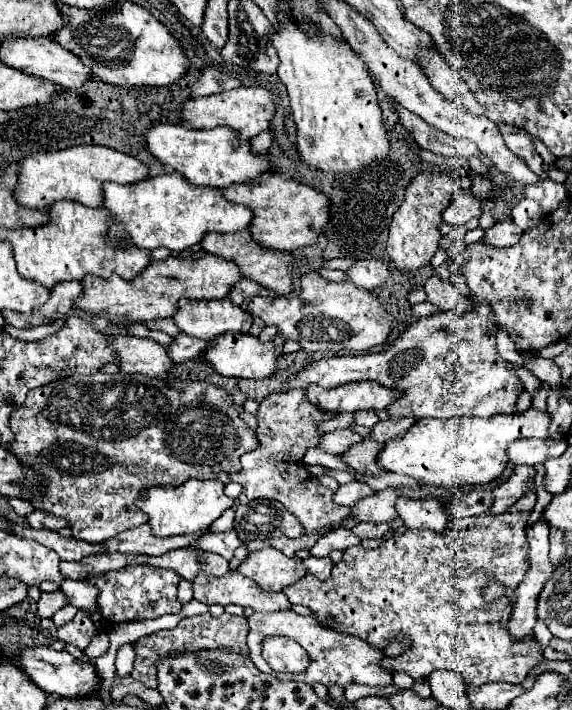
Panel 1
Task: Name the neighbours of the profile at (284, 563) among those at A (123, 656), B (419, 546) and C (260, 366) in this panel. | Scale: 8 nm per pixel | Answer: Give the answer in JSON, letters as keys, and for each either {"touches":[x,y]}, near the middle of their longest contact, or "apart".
{"A":"apart","B":{"touches":[295,582]},"C":"apart"}

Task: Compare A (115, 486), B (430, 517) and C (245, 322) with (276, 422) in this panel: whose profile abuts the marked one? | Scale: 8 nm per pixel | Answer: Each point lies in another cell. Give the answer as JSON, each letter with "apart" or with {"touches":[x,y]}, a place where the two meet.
{"A":{"touches":[247,452]},"B":"apart","C":"apart"}

